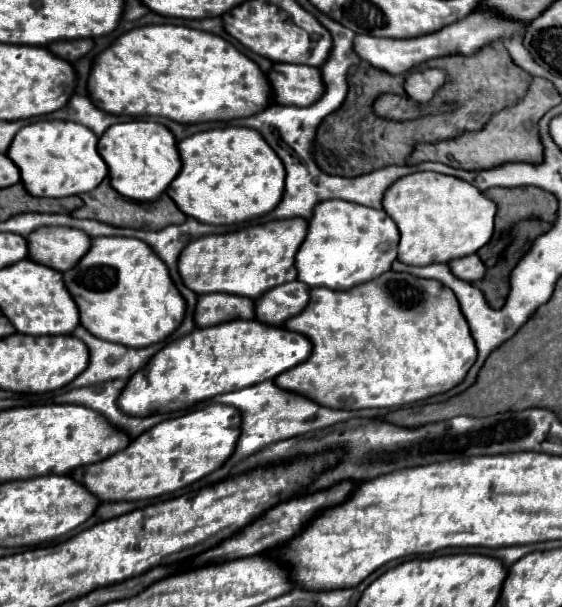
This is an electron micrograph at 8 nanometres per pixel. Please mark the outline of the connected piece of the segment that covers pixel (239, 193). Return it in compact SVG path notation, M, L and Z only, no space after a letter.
M214 128L178 144L182 170L168 188L178 208L204 224L230 226L268 214L284 194L286 168L264 136L252 128Z

